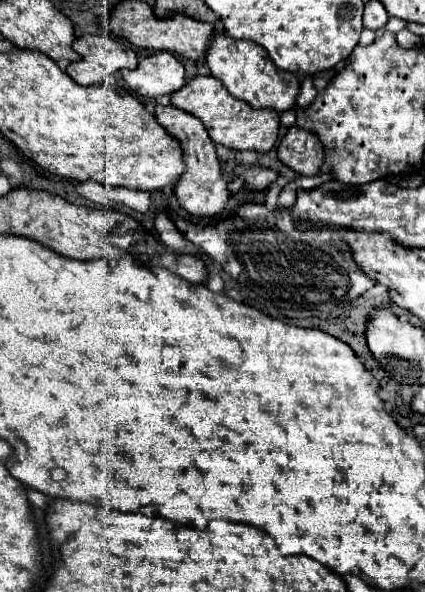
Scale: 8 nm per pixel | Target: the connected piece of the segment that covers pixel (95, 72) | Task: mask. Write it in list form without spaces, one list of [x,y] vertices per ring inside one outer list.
[[[81,36],[73,42],[73,50],[81,56],[81,60],[71,62],[67,66],[67,74],[81,86],[99,84],[117,70],[135,70],[137,66],[137,54],[133,48],[113,36]]]

